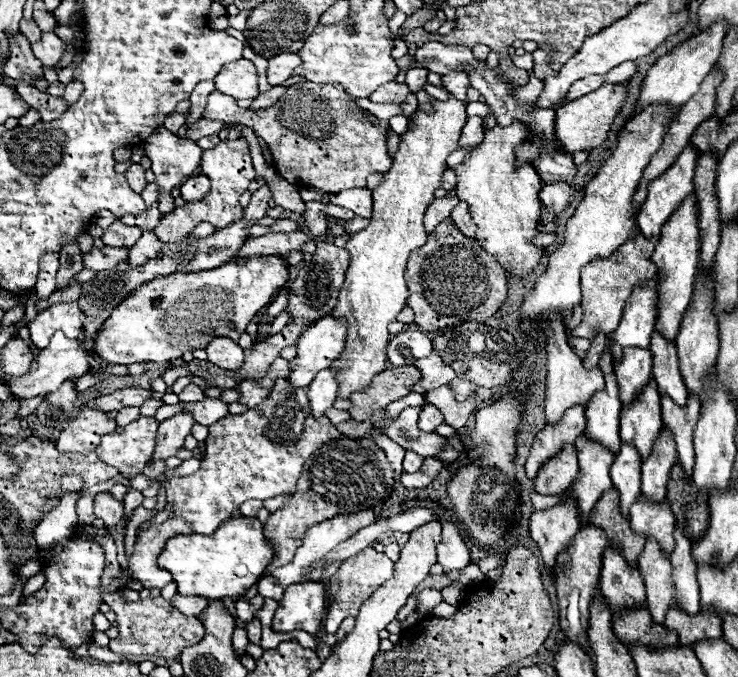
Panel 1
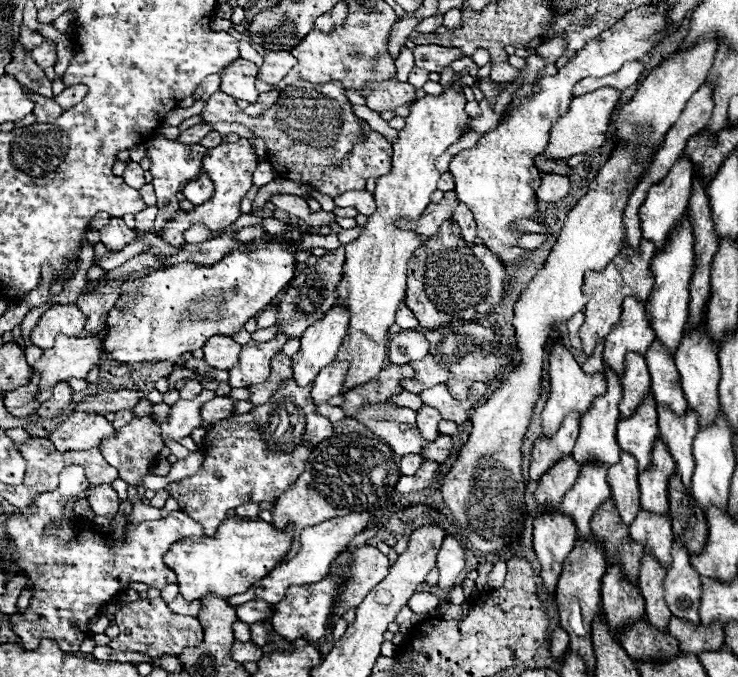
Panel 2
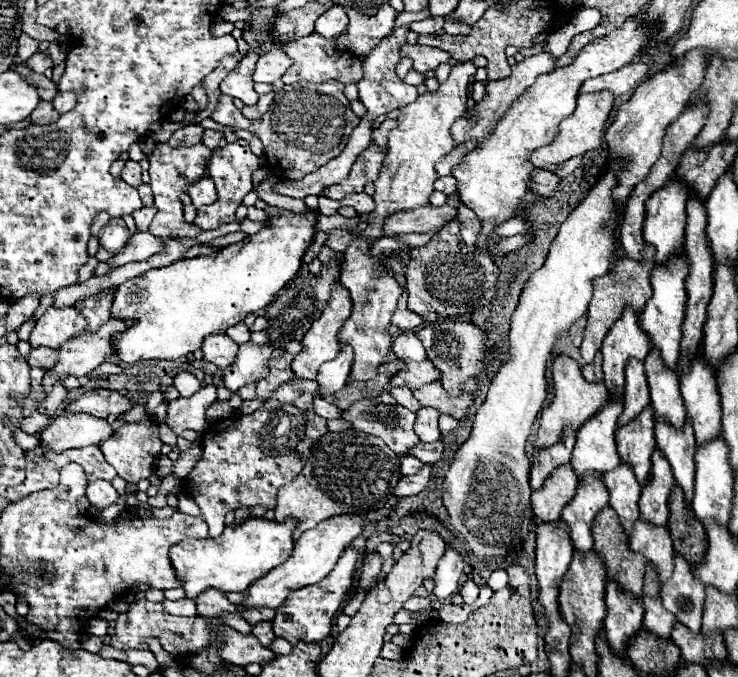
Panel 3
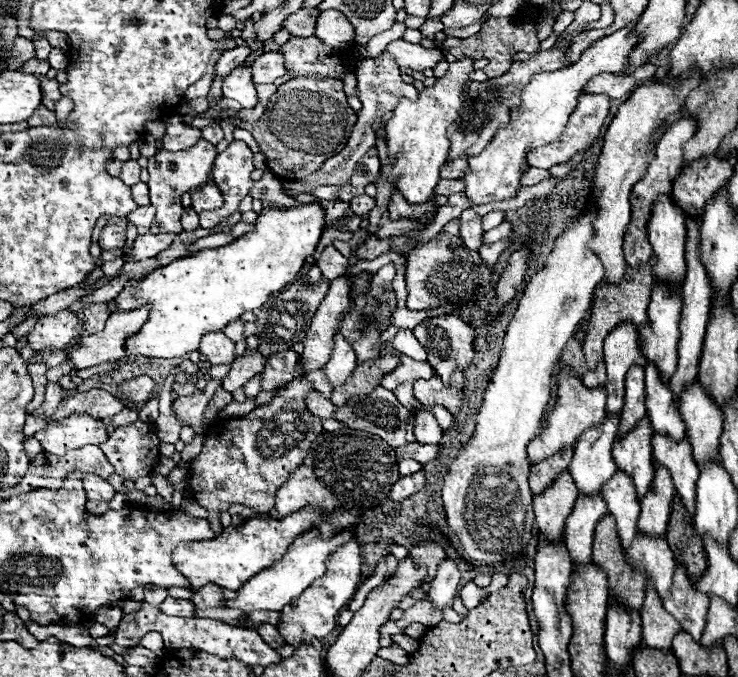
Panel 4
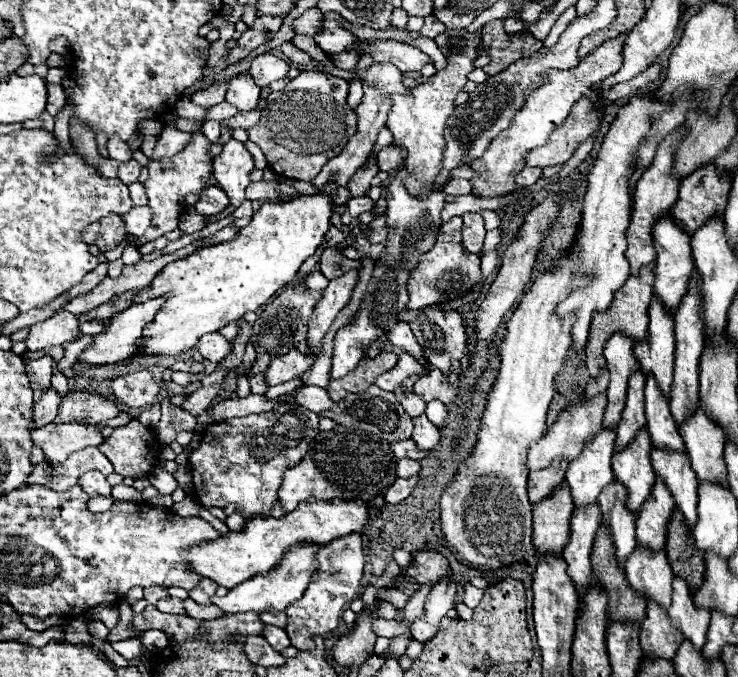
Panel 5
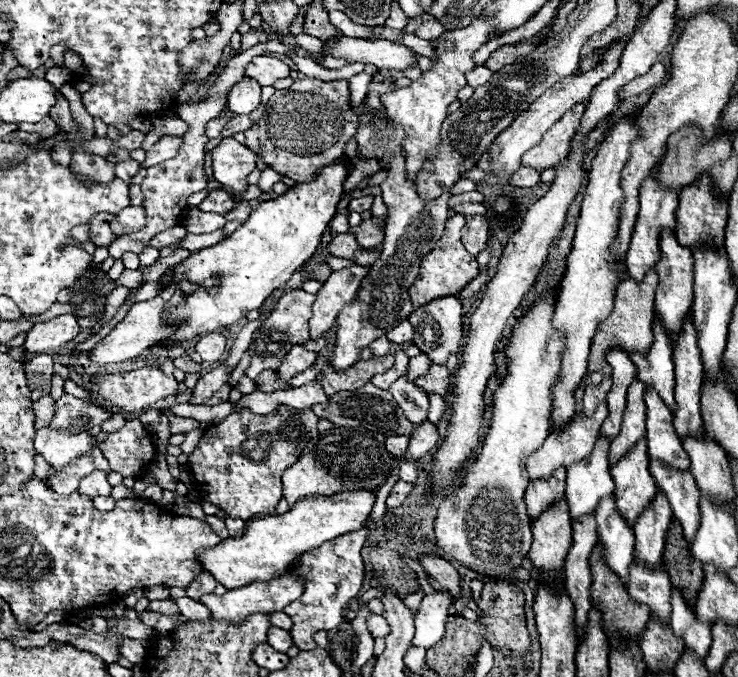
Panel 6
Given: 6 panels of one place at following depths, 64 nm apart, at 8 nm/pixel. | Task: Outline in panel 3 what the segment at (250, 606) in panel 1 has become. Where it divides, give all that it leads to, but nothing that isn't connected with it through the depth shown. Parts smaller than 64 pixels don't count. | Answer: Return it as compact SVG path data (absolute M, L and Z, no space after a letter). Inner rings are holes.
M240 608L240 614L252 626L258 622L270 622L274 618L274 610L244 610L244 608Z

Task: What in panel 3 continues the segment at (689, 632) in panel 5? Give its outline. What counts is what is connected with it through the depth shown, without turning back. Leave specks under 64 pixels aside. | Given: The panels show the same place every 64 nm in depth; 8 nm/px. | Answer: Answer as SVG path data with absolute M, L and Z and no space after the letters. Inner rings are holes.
M674 554L674 572L668 582L662 584L662 602L678 622L688 626L692 632L700 632L702 608L704 608L704 586L690 572L690 564Z

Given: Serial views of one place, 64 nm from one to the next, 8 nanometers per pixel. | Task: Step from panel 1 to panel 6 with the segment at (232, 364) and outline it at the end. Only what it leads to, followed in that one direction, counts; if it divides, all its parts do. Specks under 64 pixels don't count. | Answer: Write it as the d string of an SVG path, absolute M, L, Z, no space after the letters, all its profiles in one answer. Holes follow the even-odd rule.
M212 332L212 334L206 334L202 336L198 342L196 342L196 352L202 356L204 362L218 362L226 350L226 338L224 340L214 340L214 338L222 338L222 334L218 332Z

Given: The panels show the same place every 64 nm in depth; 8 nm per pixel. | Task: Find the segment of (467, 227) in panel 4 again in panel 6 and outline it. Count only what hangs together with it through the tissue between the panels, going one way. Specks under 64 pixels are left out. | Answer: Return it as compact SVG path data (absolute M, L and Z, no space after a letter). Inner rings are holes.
M466 216L466 226L462 228L462 244L472 256L478 256L488 240L488 222L484 216Z

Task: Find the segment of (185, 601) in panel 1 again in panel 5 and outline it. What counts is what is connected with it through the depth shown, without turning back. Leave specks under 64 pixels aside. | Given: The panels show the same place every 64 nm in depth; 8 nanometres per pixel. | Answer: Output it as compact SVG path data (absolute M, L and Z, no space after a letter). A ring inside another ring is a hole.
M166 596L164 600L160 600L160 602L156 604L156 608L158 608L160 612L164 612L164 614L184 614L184 616L188 616L188 612L184 610L184 604L182 604L180 598Z

